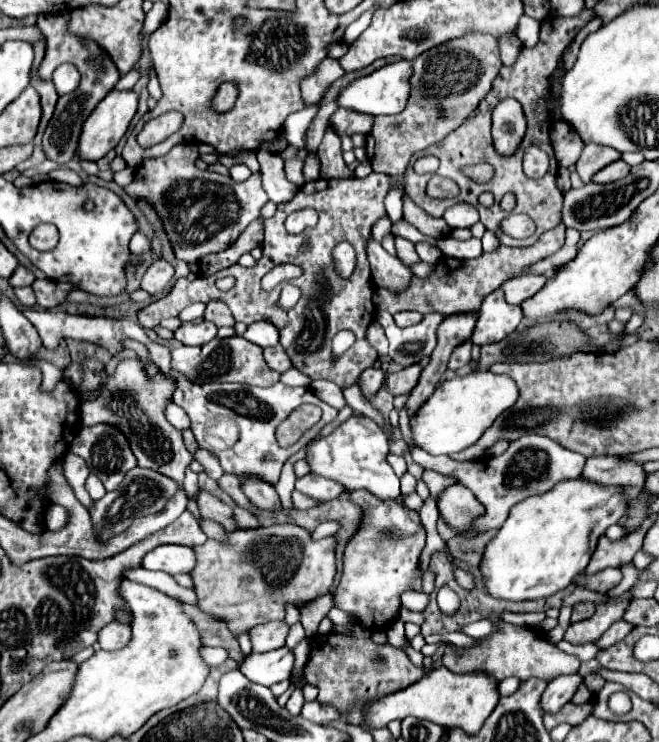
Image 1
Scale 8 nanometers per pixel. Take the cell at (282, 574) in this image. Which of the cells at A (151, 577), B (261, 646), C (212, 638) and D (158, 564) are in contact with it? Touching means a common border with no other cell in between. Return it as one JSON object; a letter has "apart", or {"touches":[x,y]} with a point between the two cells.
{"A":{"touches":[196,597]},"B":{"touches":[266,622]},"C":{"touches":[217,618]},"D":{"touches":[196,560]}}

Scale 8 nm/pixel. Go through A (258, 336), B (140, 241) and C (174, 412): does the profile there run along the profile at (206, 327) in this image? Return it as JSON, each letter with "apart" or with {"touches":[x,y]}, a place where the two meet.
{"A":"apart","B":"apart","C":"apart"}

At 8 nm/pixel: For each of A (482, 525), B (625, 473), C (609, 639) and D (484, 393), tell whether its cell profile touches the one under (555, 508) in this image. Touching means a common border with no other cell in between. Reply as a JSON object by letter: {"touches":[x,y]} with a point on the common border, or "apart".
{"A":{"touches":[537,495]},"B":{"touches":[599,482]},"C":"apart","D":"apart"}

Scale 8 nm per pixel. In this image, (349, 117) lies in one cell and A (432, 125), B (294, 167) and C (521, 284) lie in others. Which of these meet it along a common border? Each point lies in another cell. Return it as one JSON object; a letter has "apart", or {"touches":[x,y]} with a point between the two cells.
{"A":{"touches":[372,125]},"B":"apart","C":"apart"}

